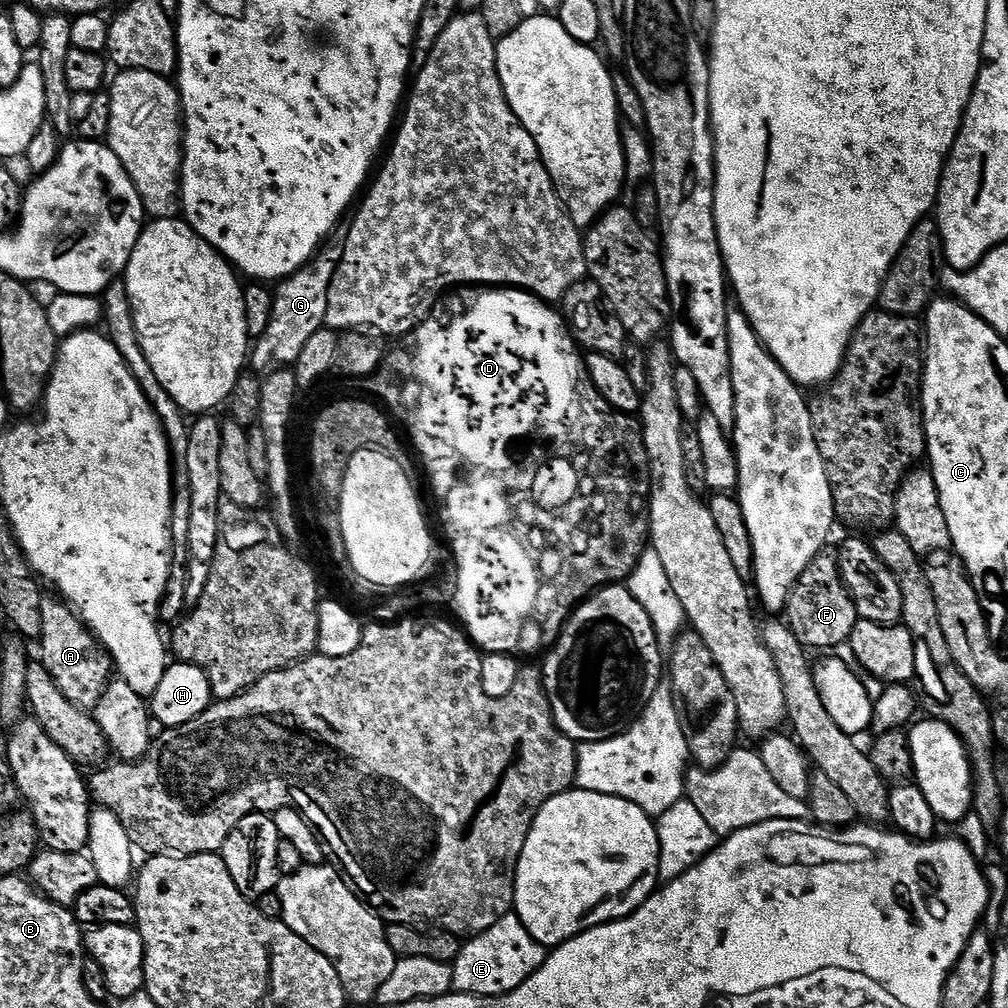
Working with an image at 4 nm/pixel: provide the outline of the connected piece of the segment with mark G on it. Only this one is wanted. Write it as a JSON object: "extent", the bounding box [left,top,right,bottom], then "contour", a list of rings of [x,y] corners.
{"extent":[250,227,347,373],"contour":[[[337,227],[321,244],[319,252],[309,264],[275,285],[274,314],[270,314],[270,326],[266,326],[266,334],[255,337],[250,348],[250,364],[251,367],[257,368],[253,368],[257,373],[267,373],[277,366],[295,365],[298,354],[302,354],[307,340],[318,334],[320,328],[325,327],[330,282],[334,282],[336,266],[342,262],[347,237],[347,227]]]}

